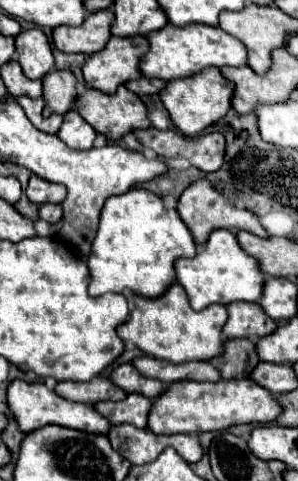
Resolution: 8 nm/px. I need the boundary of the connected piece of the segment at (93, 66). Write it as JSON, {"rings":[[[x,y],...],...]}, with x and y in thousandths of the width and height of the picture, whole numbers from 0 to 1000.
{"rings":[[[477,73],[369,77],[356,98],[309,110],[275,135],[289,177],[302,185],[383,193],[396,177],[470,156],[463,127],[490,106],[497,81]]]}

